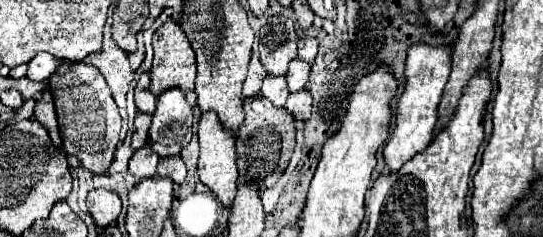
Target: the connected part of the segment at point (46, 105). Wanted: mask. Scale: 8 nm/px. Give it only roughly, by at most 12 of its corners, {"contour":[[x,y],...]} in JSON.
{"contour":[[49,91],[35,107],[35,119],[47,127],[55,147],[61,147],[55,105]]}

